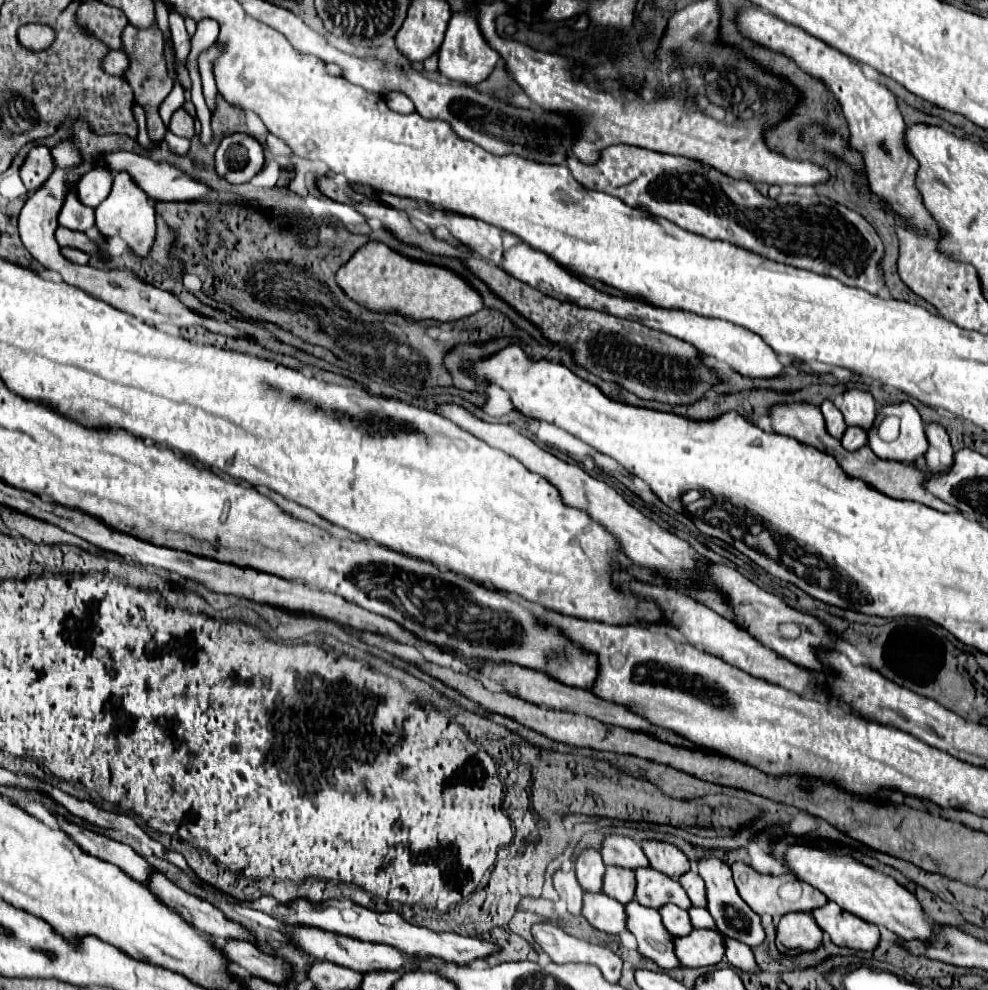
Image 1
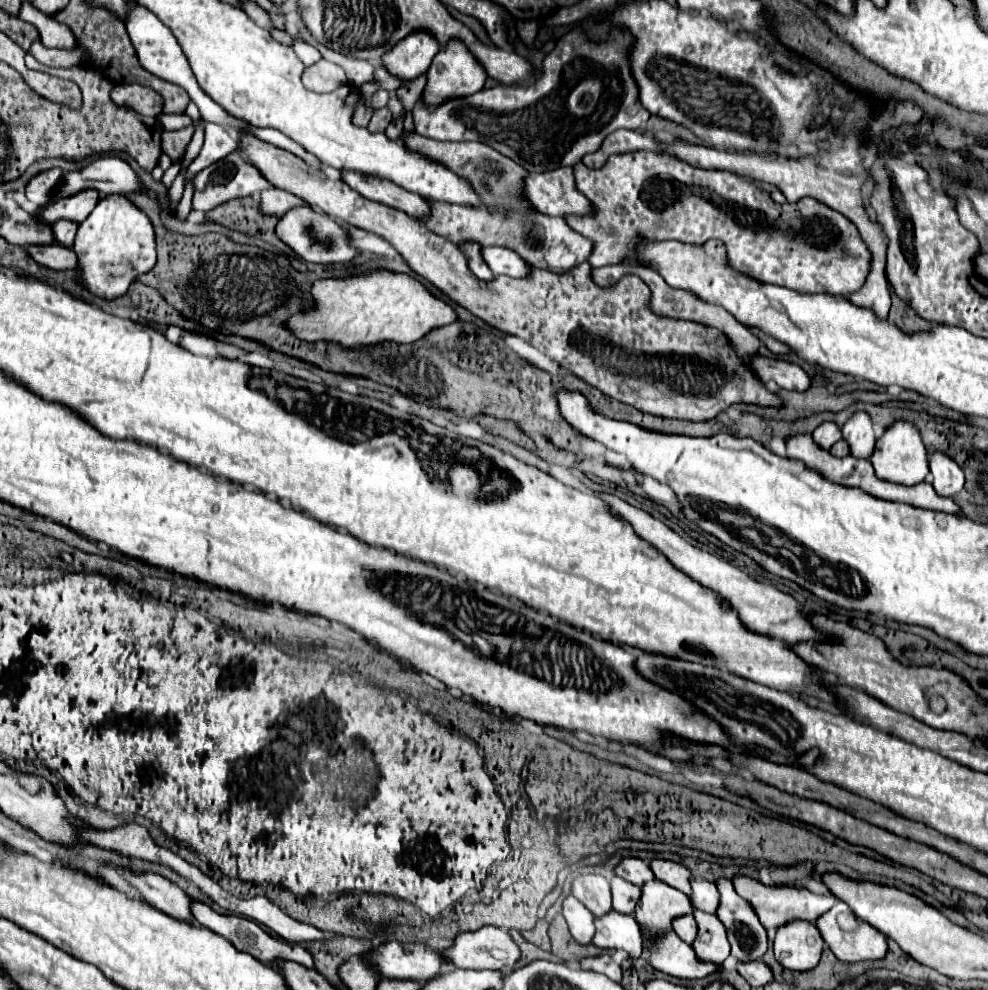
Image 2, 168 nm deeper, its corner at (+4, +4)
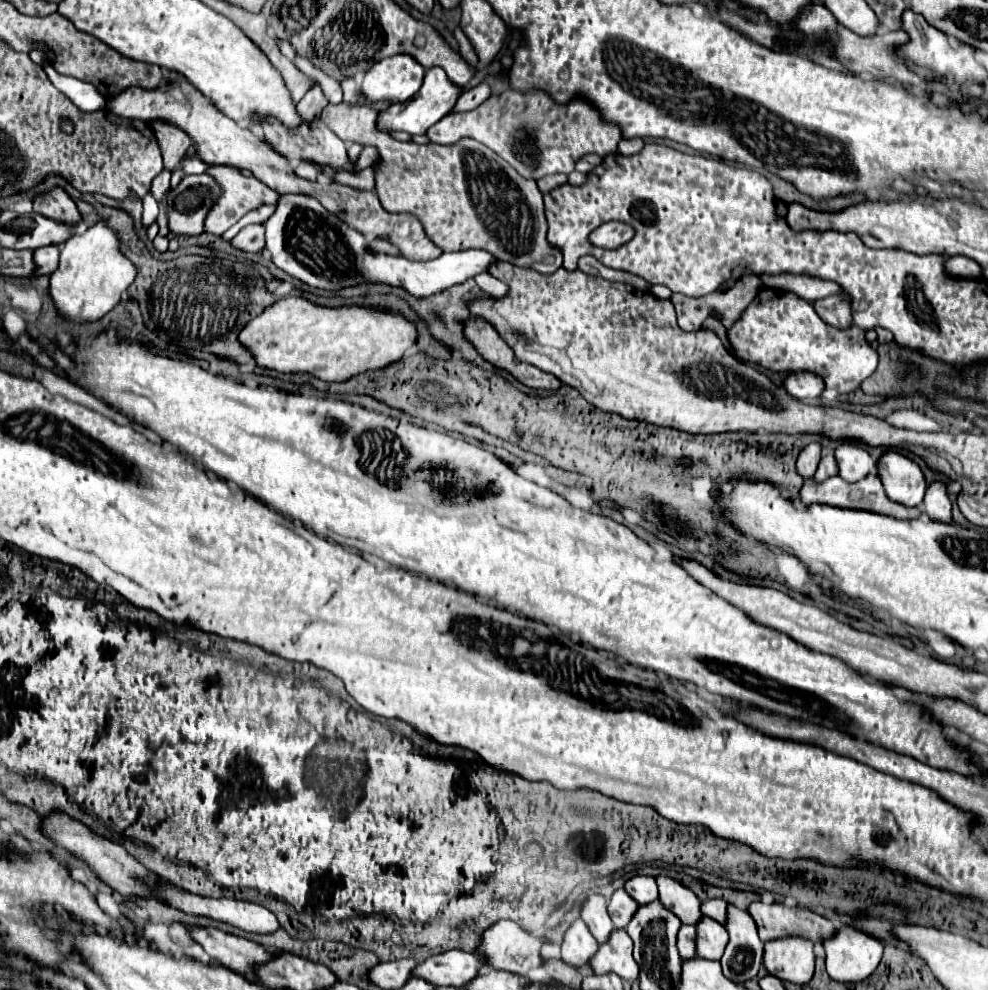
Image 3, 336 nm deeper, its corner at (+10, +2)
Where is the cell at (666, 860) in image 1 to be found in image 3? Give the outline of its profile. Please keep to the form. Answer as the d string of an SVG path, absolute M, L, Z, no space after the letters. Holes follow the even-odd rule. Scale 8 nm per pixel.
M657 876L655 882L659 886L659 898L665 908L669 908L673 914L677 914L683 924L699 922L701 900L697 898L697 894L693 890L689 890L685 884L681 884L679 880L669 878L669 876Z

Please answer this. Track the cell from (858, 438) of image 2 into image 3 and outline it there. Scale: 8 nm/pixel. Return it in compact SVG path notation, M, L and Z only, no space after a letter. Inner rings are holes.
M845 440L835 448L835 458L837 458L839 474L849 482L861 480L875 466L875 460L871 458L871 454L863 446L859 446L851 440L849 442Z

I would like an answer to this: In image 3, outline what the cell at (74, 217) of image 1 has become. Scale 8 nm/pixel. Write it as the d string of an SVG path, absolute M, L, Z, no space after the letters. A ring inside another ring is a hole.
M51 244L51 246L43 246L43 248L37 248L33 258L37 260L37 276L41 274L53 274L53 270L57 270L57 264L59 264L59 246L57 244Z

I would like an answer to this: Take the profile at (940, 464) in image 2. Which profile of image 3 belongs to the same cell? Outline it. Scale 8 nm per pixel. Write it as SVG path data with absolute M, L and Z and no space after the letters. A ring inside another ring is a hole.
M931 482L925 492L925 514L941 522L951 522L951 500L943 482Z

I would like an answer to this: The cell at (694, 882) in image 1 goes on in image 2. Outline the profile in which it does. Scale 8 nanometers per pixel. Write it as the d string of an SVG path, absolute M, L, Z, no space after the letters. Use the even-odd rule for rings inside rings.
M691 880L691 888L693 888L693 906L697 910L715 914L719 908L719 892L715 884L707 880Z

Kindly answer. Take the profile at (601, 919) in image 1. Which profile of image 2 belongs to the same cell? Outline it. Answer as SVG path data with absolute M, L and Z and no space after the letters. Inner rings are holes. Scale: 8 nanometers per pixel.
M611 910L603 918L595 918L595 928L597 928L597 932L595 932L593 944L597 948L603 948L603 950L625 950L629 954L629 958L639 958L641 956L641 952L643 952L643 938L641 938L639 926L637 926L633 916L619 914L619 912Z

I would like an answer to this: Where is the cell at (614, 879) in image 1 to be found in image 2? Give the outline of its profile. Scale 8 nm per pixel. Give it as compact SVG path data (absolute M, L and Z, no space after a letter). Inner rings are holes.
M615 876L611 880L611 892L613 892L613 910L621 914L633 914L641 896L641 888L635 884L627 884L623 878Z

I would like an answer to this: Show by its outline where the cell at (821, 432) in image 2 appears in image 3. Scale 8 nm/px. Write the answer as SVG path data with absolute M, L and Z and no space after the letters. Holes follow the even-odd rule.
M813 442L809 446L805 446L801 452L799 452L799 458L797 458L797 470L803 478L809 478L815 474L817 470L817 464L819 464L819 458L821 458L821 444L819 442Z

